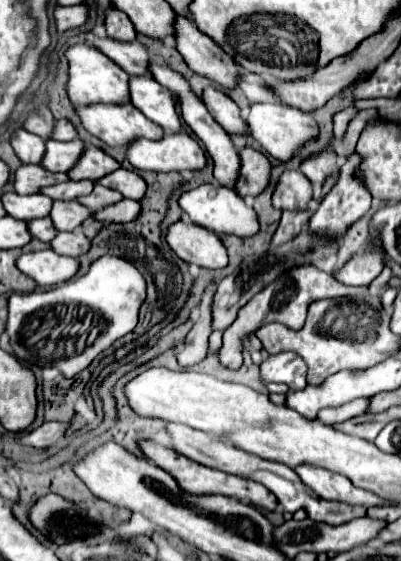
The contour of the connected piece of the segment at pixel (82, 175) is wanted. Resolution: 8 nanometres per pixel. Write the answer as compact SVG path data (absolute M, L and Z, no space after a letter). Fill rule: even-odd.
M86 145L86 149L80 155L80 159L68 171L68 177L70 179L90 179L90 181L96 181L96 179L116 171L118 167L120 165L110 155L106 155L102 149L94 147L94 145Z

